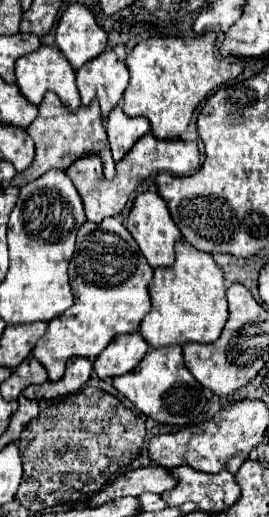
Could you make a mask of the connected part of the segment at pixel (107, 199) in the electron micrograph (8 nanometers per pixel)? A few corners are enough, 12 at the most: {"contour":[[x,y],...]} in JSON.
{"contour":[[146,133],[106,181],[96,155],[66,169],[86,219],[122,213],[152,173],[192,175],[196,143]]}

